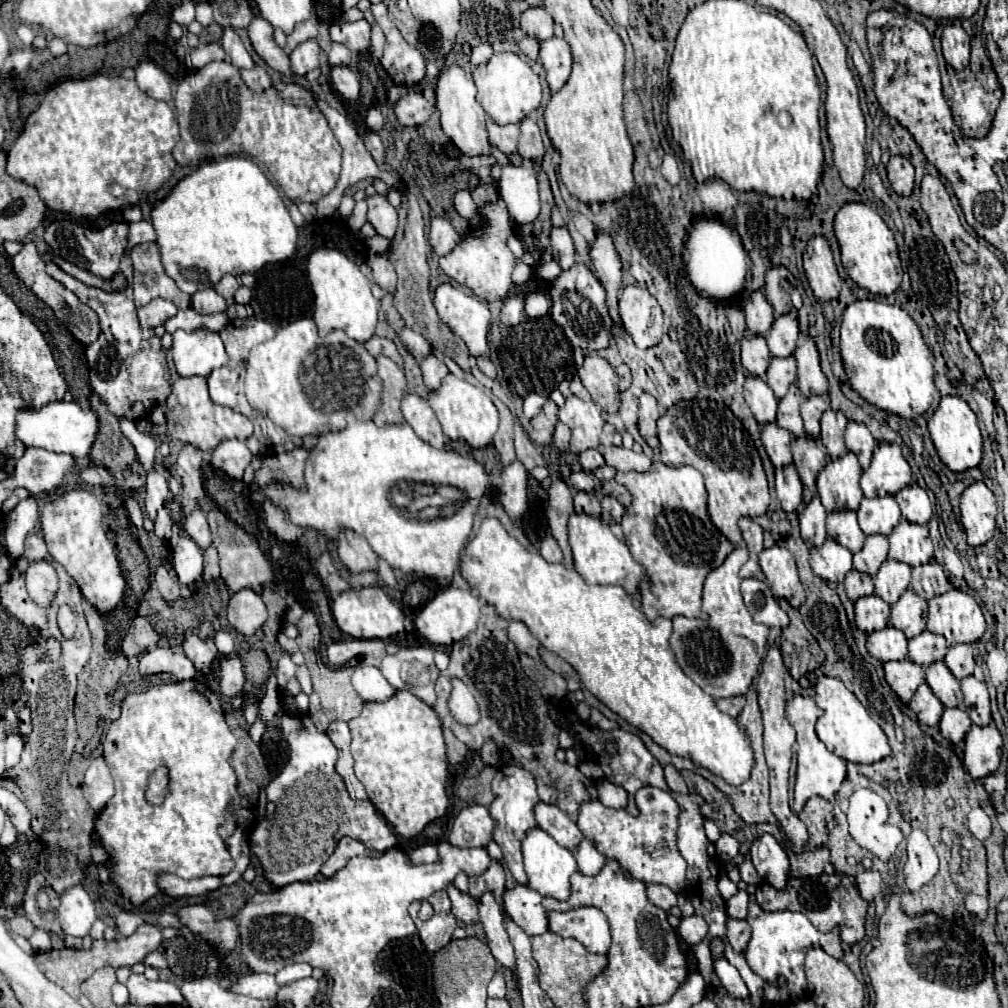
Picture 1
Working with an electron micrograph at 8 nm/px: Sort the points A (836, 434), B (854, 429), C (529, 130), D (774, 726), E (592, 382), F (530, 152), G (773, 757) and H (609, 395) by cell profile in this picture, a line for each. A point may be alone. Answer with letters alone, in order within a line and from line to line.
A
B
C F
D G
E H

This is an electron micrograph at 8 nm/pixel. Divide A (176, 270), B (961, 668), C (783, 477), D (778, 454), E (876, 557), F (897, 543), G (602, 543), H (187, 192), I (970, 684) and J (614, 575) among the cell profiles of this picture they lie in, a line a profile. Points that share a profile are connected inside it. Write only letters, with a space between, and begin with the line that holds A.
A H
B
C
D
E
F
G J
I

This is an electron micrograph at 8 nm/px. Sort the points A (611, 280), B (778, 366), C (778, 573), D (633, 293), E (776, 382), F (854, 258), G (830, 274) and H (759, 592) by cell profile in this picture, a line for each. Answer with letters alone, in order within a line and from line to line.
A
B E
C
D
F
G
H

